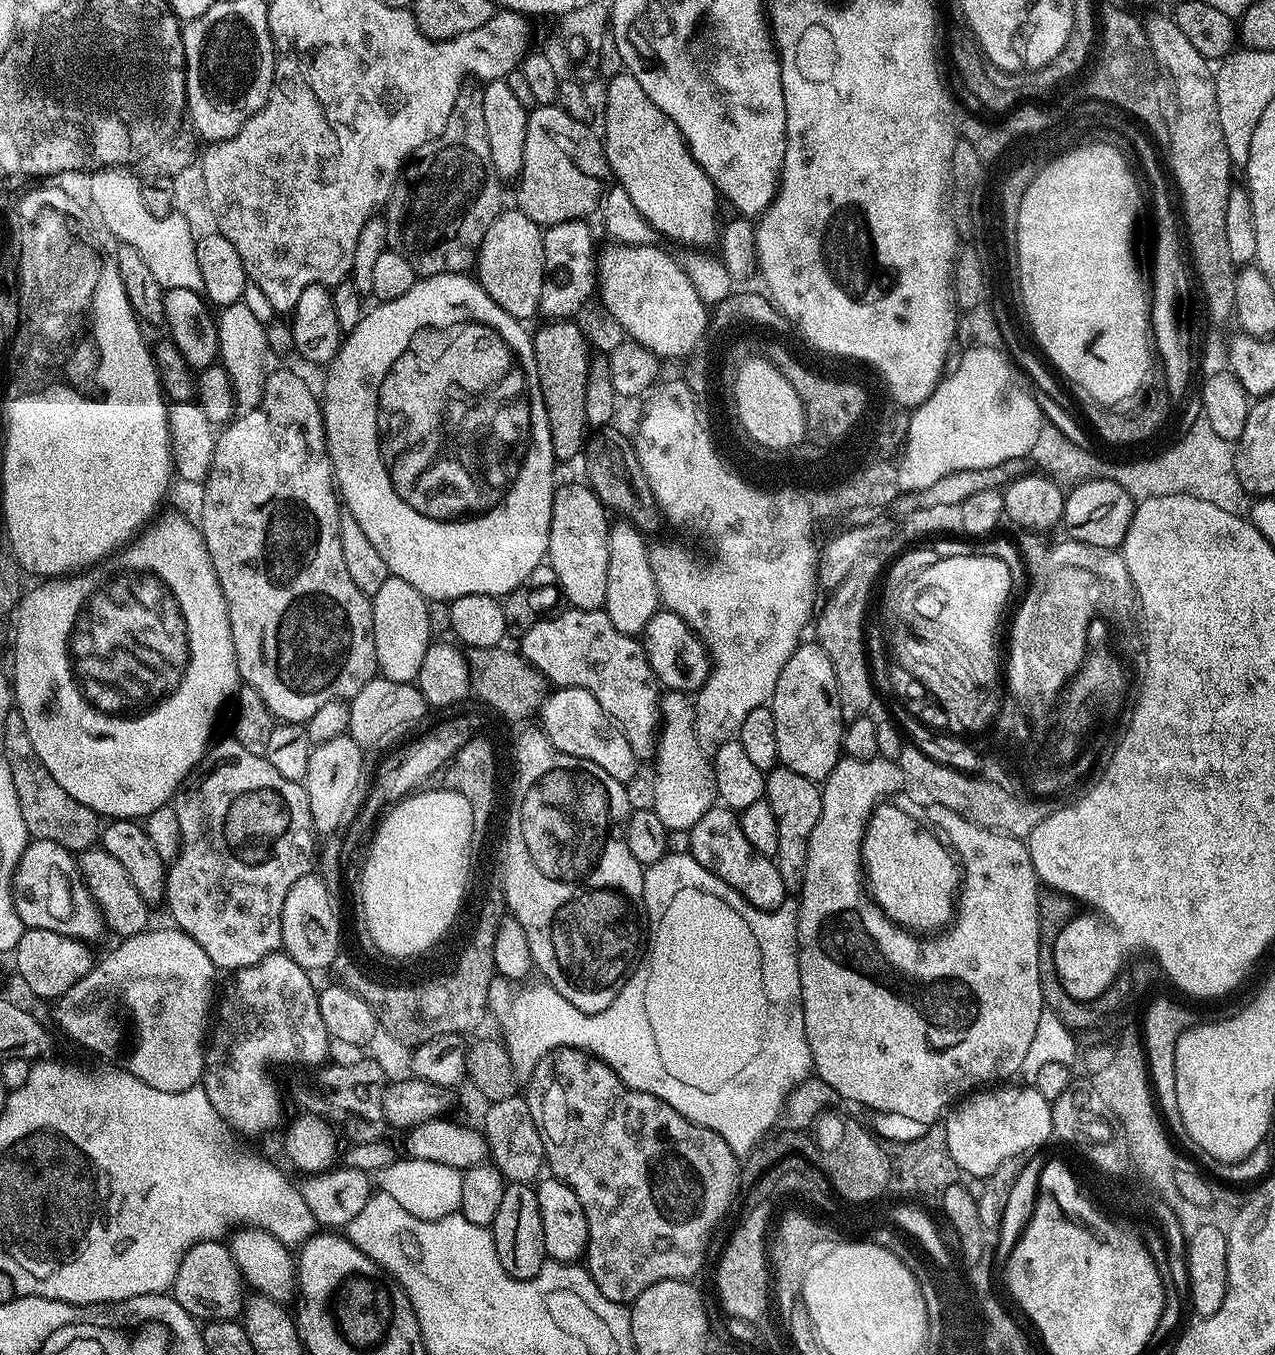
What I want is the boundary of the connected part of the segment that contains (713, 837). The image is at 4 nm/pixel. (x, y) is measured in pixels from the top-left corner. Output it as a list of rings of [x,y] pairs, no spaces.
[[[714,806],[698,818],[698,822],[690,830],[689,853],[706,870],[710,870],[722,882],[726,882],[742,898],[763,912],[772,912],[786,903],[786,893],[782,886],[782,874],[778,874],[773,857],[758,854],[750,842],[746,842],[746,834],[742,834],[737,813],[731,808]]]

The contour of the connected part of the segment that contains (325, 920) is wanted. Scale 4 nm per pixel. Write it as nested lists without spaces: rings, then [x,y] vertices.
[[[319,875],[303,876],[290,886],[290,894],[286,894],[286,902],[282,906],[282,948],[291,960],[298,962],[298,966],[309,970],[330,968],[342,948],[336,911],[337,905],[330,902],[326,883]]]

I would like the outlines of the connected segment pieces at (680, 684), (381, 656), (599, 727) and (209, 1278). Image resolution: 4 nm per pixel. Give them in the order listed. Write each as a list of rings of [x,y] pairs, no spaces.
[[[657,610],[646,622],[642,633],[644,654],[650,670],[656,676],[657,685],[669,692],[695,694],[706,682],[710,661],[699,637],[673,612]]]
[[[389,575],[382,590],[374,594],[372,601],[372,617],[374,618],[374,650],[379,675],[385,680],[411,684],[415,681],[418,670],[422,666],[422,658],[426,658],[426,650],[433,639],[428,617],[428,600],[410,582]]]
[[[556,688],[544,702],[542,709],[542,731],[545,732],[559,752],[574,754],[574,758],[586,758],[594,766],[602,766],[610,778],[627,782],[634,778],[638,770],[638,757],[626,742],[626,738],[612,719],[602,710],[602,706],[590,694],[581,688]]]
[[[204,1240],[200,1244],[194,1245],[185,1254],[170,1289],[172,1299],[178,1302],[178,1306],[182,1306],[182,1310],[186,1310],[193,1318],[199,1318],[204,1322],[237,1319],[243,1313],[246,1303],[244,1292],[246,1293],[246,1285],[243,1278],[240,1277],[240,1271],[232,1257],[231,1247],[218,1240]]]

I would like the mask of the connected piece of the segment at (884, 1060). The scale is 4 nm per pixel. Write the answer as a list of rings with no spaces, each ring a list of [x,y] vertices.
[[[844,758],[834,766],[834,770],[822,784],[820,794],[822,814],[818,818],[818,826],[814,826],[814,834],[810,834],[806,854],[806,878],[802,890],[798,893],[800,904],[798,903],[796,913],[796,957],[800,971],[800,1001],[804,1011],[806,1042],[810,1046],[815,1075],[819,1076],[822,1082],[826,1082],[828,1089],[835,1095],[837,1092],[842,1099],[852,1103],[853,1117],[863,1121],[877,1137],[885,1141],[892,1140],[891,1142],[903,1142],[923,1136],[925,1130],[937,1123],[945,1109],[957,1098],[981,1086],[1007,1081],[1004,1080],[1007,1076],[1012,1076],[1015,1072],[1019,1073],[1034,1039],[1039,1014],[1045,1009],[1044,992],[1039,988],[1038,976],[1038,877],[1035,866],[1032,865],[1031,854],[1028,853],[1028,845],[1021,837],[1008,836],[1005,832],[992,832],[989,828],[980,828],[974,822],[962,818],[962,814],[954,814],[954,810],[946,810],[946,806],[941,804],[927,805],[928,820],[933,824],[931,827],[940,828],[939,835],[950,845],[958,861],[959,871],[962,873],[958,895],[954,900],[954,915],[943,931],[932,936],[933,940],[919,940],[921,938],[919,935],[913,934],[907,927],[901,927],[883,912],[866,891],[865,881],[862,879],[861,859],[864,832],[868,828],[870,814],[885,799],[883,796],[894,795],[899,790],[900,784],[902,785],[902,773],[899,763],[894,760]]]

